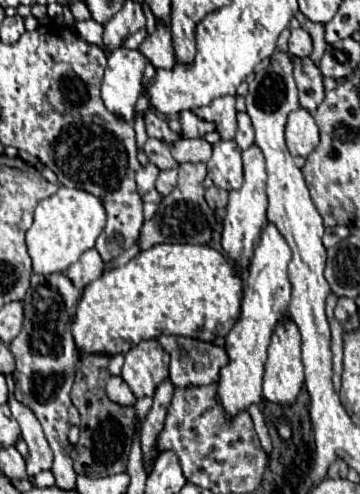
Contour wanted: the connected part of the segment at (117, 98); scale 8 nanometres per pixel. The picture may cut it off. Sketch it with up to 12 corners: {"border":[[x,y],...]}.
{"border":[[138,50],[108,54],[104,106],[134,122],[146,58]]}

